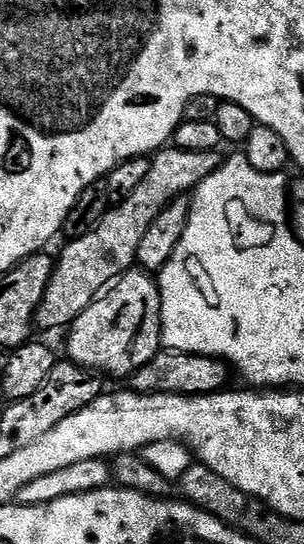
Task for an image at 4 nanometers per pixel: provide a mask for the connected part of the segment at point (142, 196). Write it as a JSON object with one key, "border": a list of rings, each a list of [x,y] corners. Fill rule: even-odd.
{"border":[[[164,148],[151,158],[151,167],[149,173],[145,176],[145,181],[137,187],[134,192],[127,197],[124,202],[112,205],[107,211],[107,215],[97,224],[95,230],[90,230],[85,236],[70,239],[63,250],[63,255],[58,255],[55,271],[49,280],[49,288],[45,288],[45,296],[35,313],[34,325],[43,330],[59,330],[70,327],[72,322],[93,304],[95,299],[100,297],[116,280],[123,277],[136,265],[135,253],[137,244],[141,244],[145,237],[145,228],[157,220],[157,216],[173,200],[190,195],[196,186],[200,186],[206,178],[213,176],[221,164],[219,150],[210,150],[209,152],[189,152],[178,148]]]}

